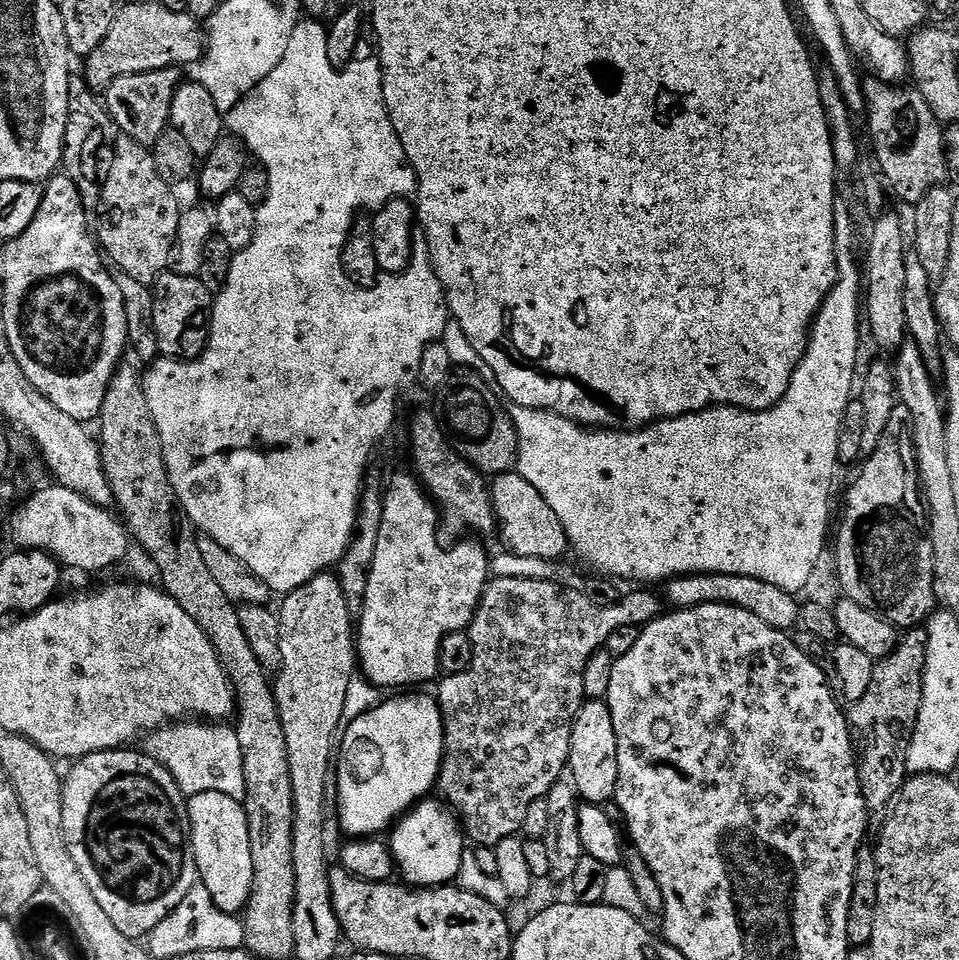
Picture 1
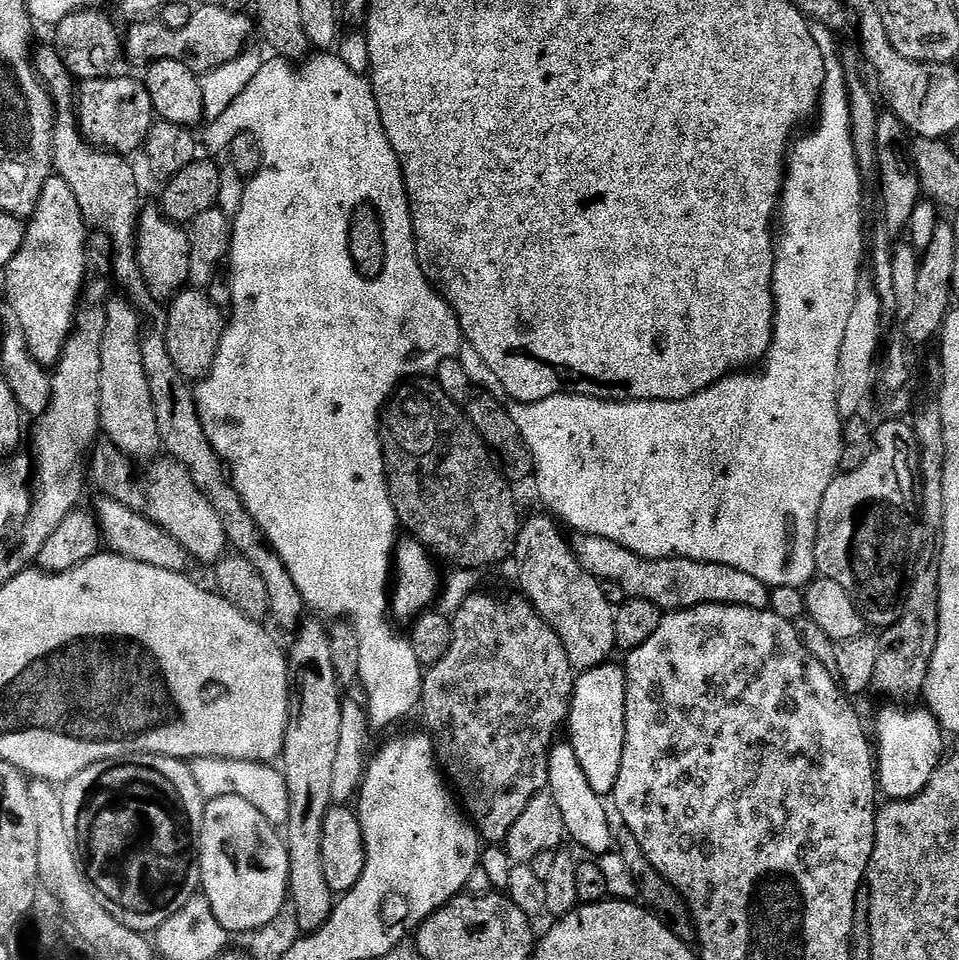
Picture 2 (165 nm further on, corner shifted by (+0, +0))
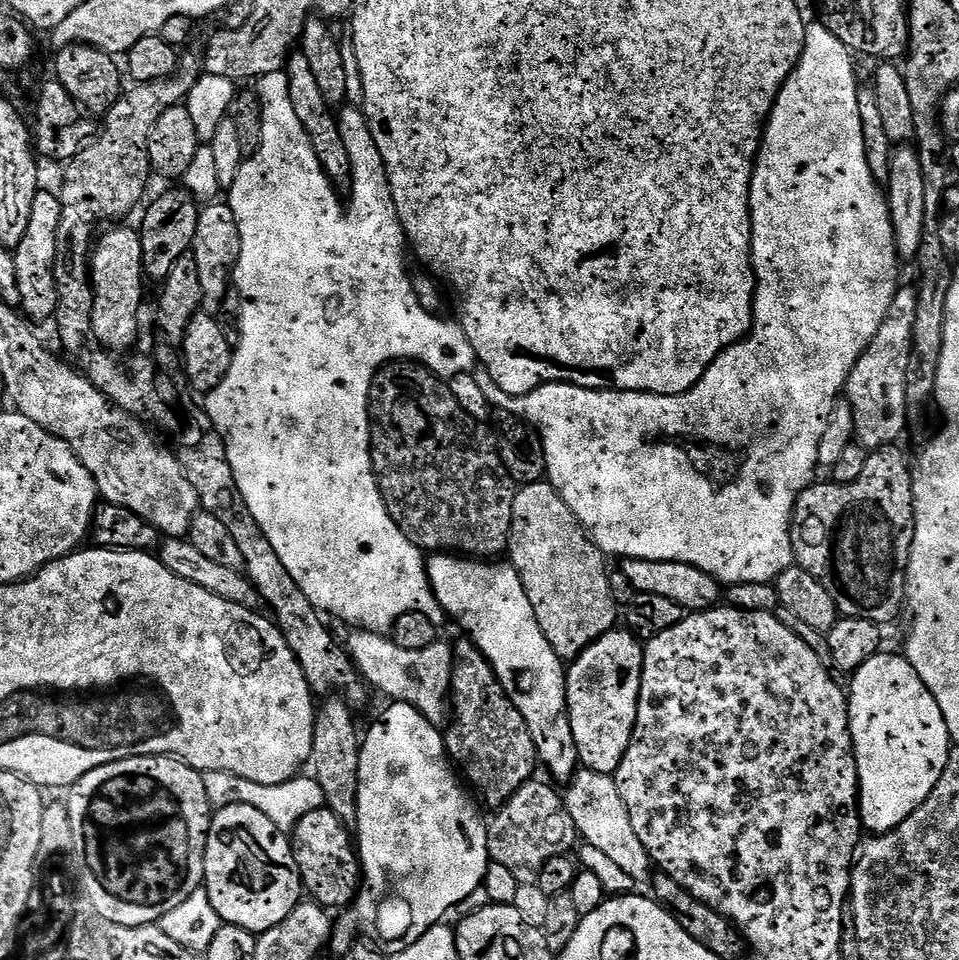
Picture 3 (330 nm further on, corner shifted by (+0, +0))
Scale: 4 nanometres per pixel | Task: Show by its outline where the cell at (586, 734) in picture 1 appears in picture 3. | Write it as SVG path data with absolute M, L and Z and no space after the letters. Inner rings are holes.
M613 630L598 638L581 656L571 661L568 677L568 717L570 730L574 730L574 742L578 746L578 758L587 771L612 776L618 770L622 758L632 741L632 731L638 714L638 698L644 665L644 644L627 630Z

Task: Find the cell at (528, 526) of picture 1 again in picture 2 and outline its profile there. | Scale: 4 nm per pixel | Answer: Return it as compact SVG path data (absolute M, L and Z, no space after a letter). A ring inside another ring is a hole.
M576 534L570 543L578 562L594 579L601 582L618 582L629 598L654 602L665 613L685 612L703 604L733 604L750 610L765 610L771 605L772 593L768 585L758 582L754 574L738 570L734 566L722 566L710 562L698 562L686 558L662 558L651 560L645 556L610 542L610 538Z

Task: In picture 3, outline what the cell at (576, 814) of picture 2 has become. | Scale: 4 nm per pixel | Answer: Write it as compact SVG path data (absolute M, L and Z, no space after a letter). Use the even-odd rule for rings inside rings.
M432 554L426 560L428 581L436 601L442 606L445 617L460 623L465 637L471 640L476 648L490 662L502 690L514 702L518 714L526 718L526 726L530 730L530 738L536 747L536 755L542 768L545 768L551 779L571 781L581 767L578 758L578 746L574 742L574 730L570 730L568 717L568 677L566 664L554 654L550 642L546 642L546 634L542 634L542 626L538 626L538 618L534 618L534 606L530 606L530 598L526 598L526 590L522 586L522 578L518 578L518 570L511 562L489 562L484 558L465 558L460 554Z

